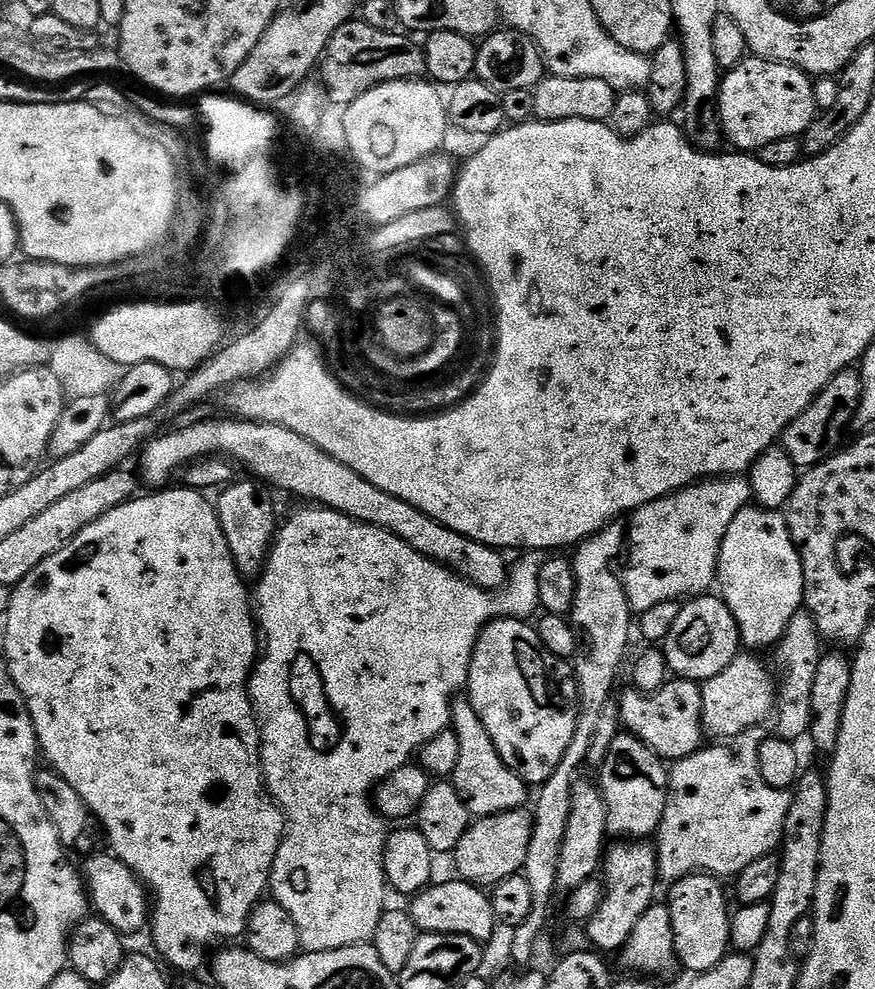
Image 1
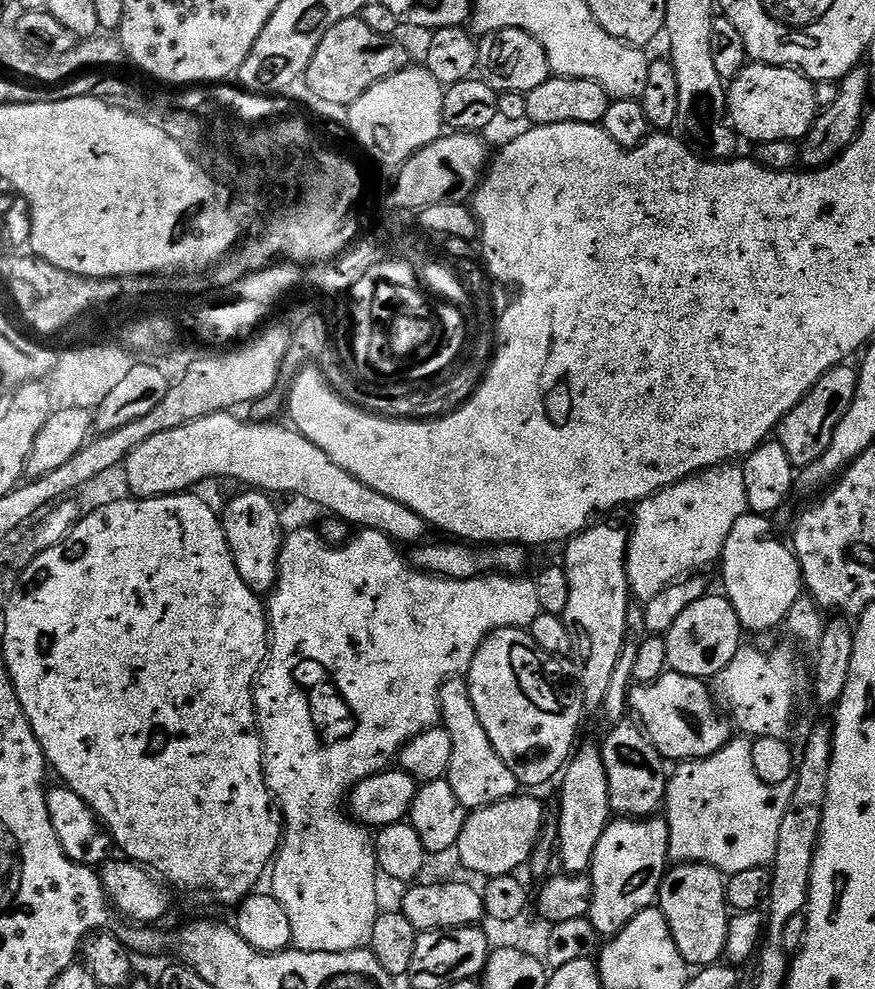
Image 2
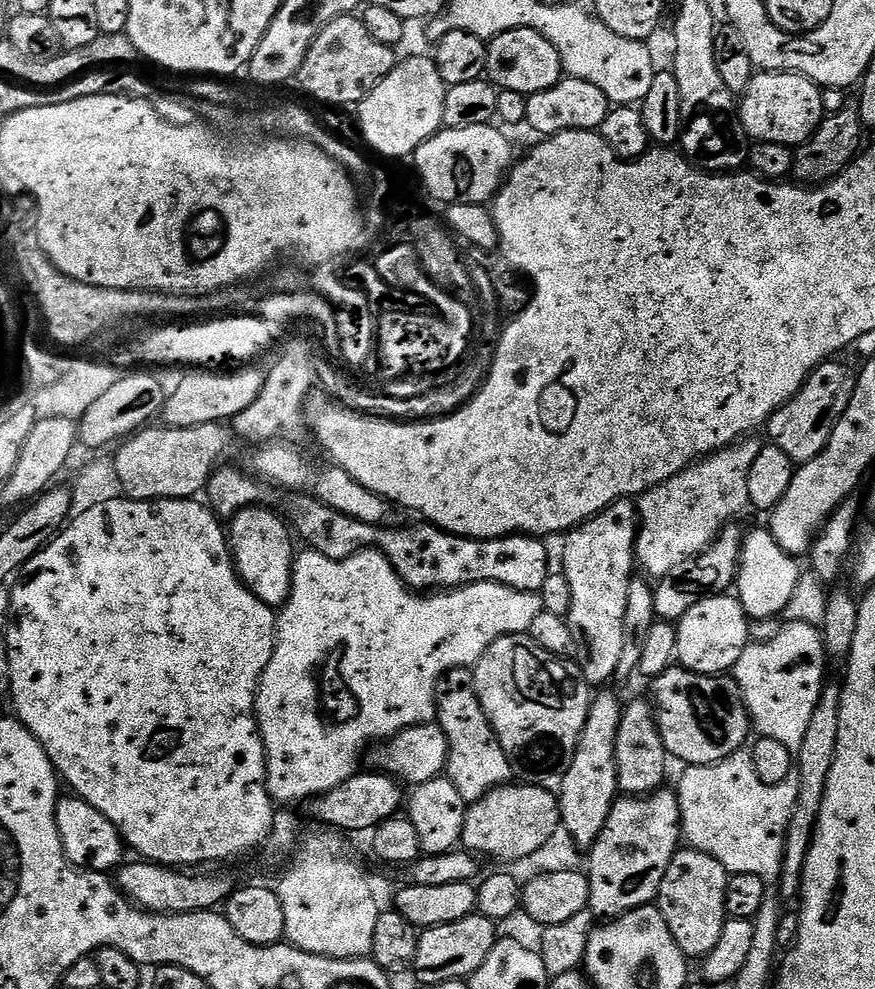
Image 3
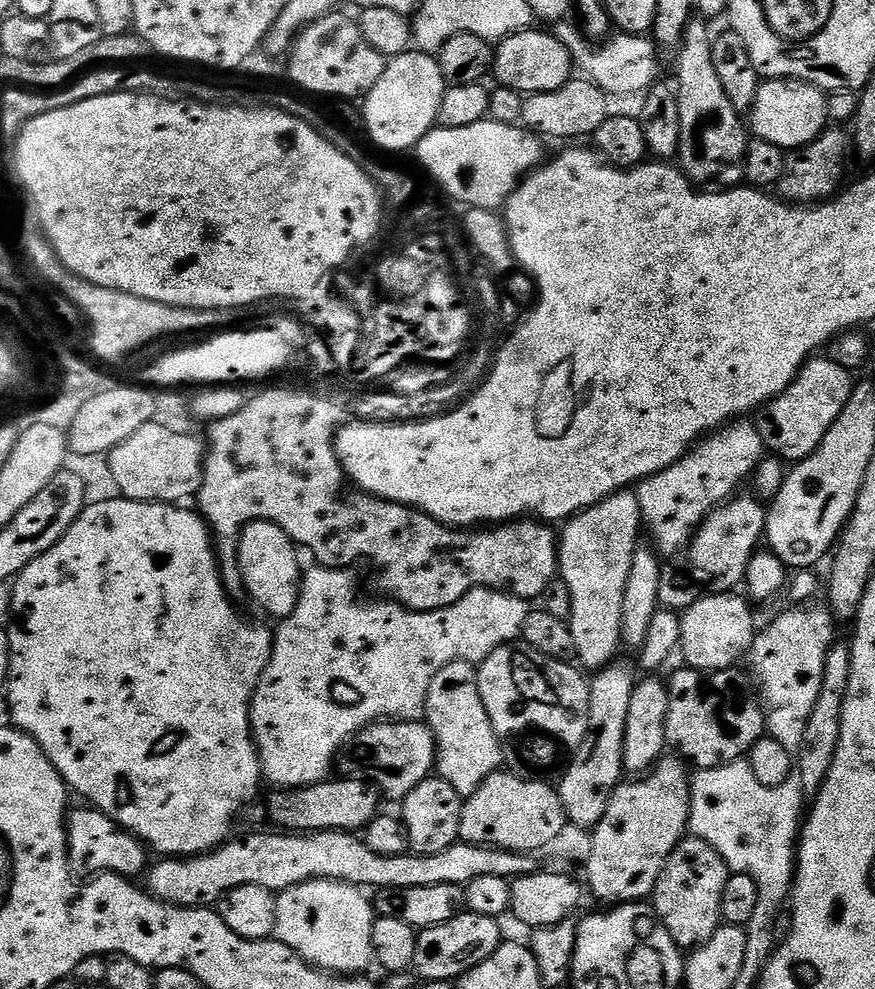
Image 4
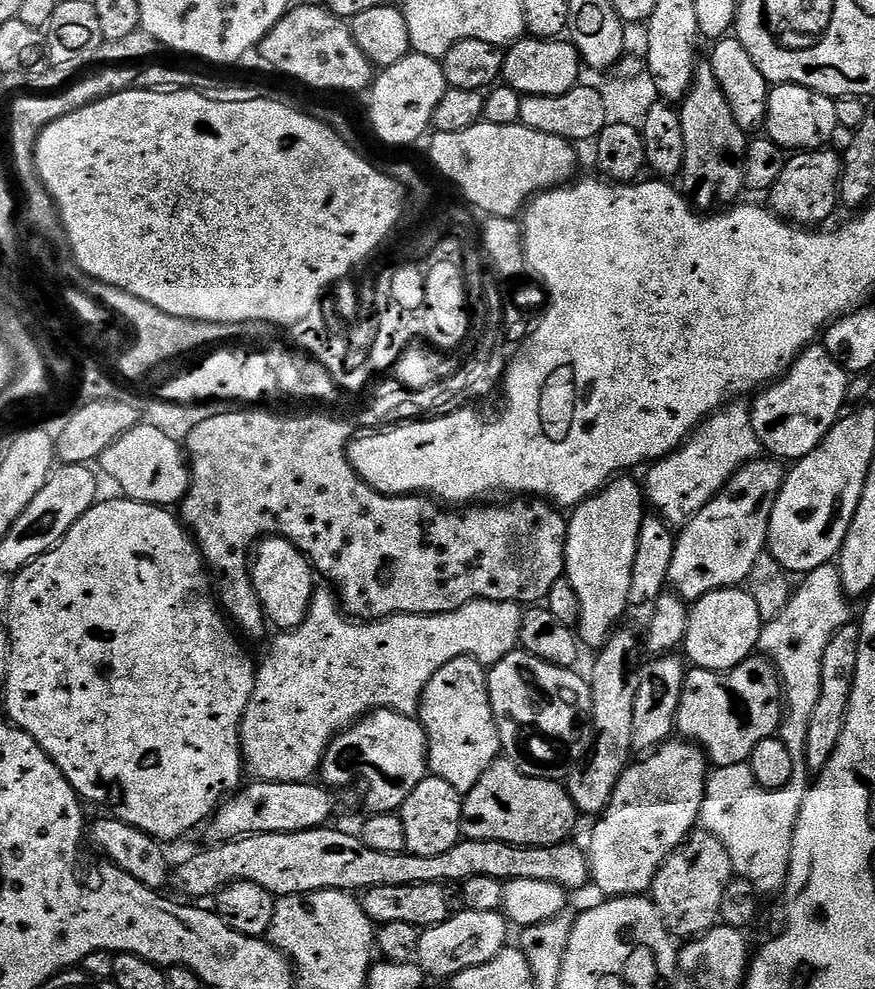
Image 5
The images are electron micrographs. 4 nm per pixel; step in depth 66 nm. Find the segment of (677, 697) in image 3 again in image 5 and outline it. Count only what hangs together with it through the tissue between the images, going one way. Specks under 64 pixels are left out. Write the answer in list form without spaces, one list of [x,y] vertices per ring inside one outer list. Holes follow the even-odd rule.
[[[753,655],[729,672],[692,666],[684,673],[674,728],[683,739],[704,751],[709,765],[738,766],[748,763],[758,742],[773,739],[779,733],[785,707],[780,677],[772,661],[763,655]]]

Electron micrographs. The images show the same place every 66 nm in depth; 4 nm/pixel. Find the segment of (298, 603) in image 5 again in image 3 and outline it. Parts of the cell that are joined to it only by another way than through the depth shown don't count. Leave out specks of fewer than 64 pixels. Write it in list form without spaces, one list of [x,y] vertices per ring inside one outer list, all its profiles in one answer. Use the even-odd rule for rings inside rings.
[[[265,506],[241,508],[230,520],[230,551],[246,587],[274,610],[288,603],[292,595],[292,573],[294,571],[294,551],[289,525],[276,512]]]

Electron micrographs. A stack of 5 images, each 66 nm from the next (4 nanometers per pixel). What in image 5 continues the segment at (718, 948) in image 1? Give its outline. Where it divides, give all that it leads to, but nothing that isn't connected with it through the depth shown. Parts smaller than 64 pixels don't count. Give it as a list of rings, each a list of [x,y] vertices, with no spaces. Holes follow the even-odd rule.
[[[694,830],[665,858],[652,883],[650,899],[673,937],[684,942],[695,940],[697,936],[705,936],[710,929],[717,927],[722,893],[733,878],[726,846],[722,846],[712,832]]]

